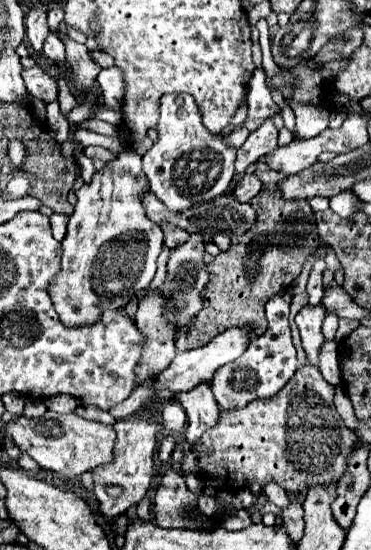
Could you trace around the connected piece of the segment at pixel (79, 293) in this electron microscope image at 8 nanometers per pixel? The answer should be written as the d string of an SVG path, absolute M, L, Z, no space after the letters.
M125 149L115 161L95 173L91 185L77 191L77 205L69 217L67 235L61 241L61 271L53 277L49 297L65 327L85 327L99 323L103 311L125 307L135 293L145 289L155 275L155 263L163 249L163 231L151 223L141 205L141 193L147 191L147 177L141 171L141 157L133 149Z

